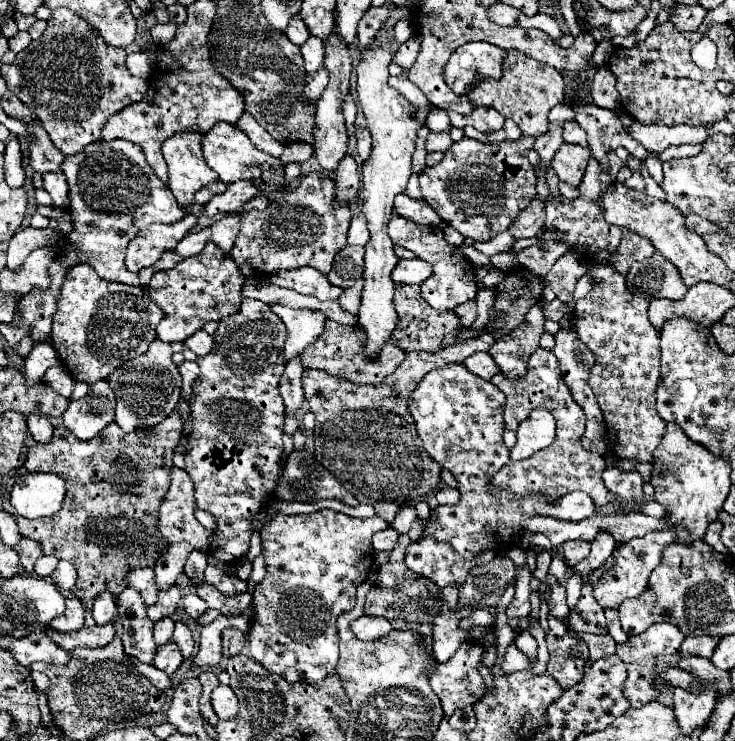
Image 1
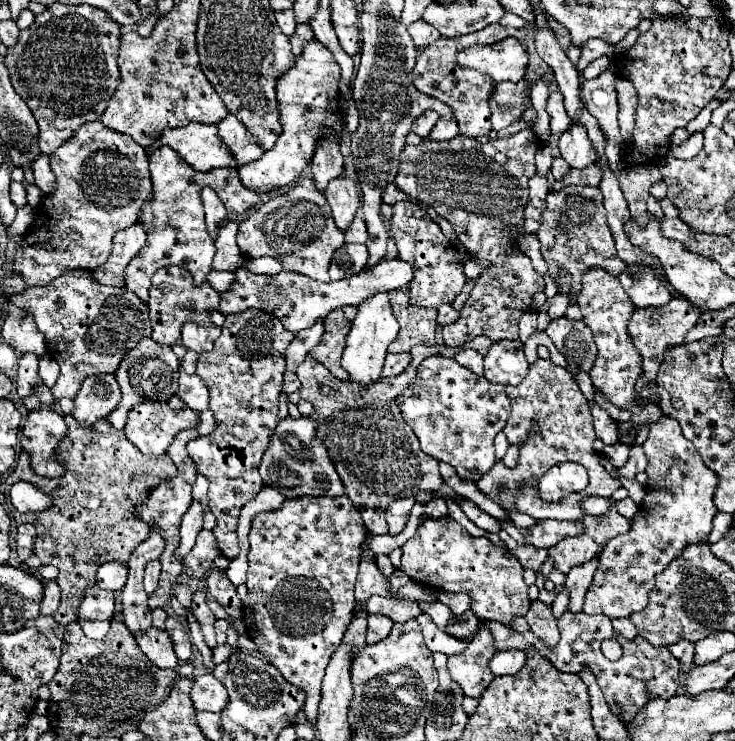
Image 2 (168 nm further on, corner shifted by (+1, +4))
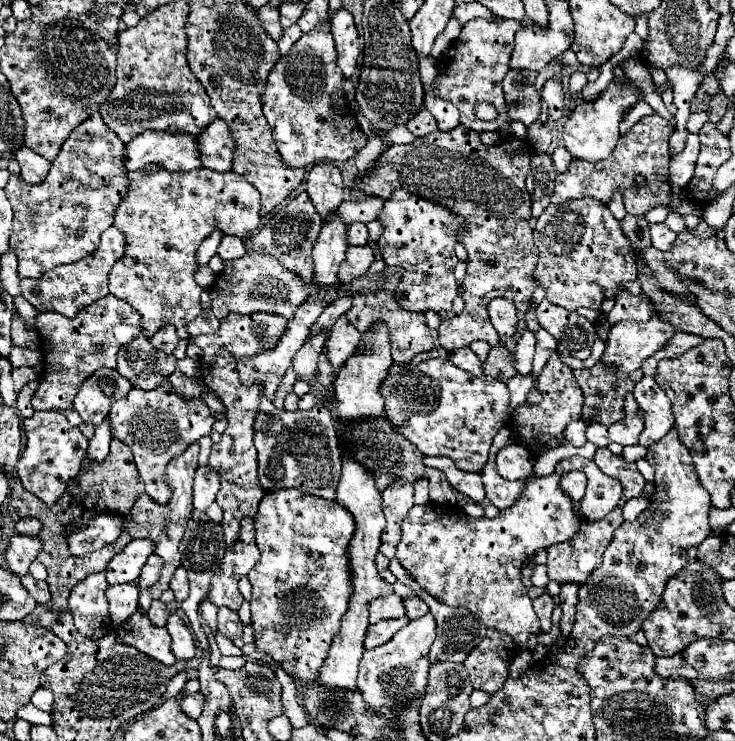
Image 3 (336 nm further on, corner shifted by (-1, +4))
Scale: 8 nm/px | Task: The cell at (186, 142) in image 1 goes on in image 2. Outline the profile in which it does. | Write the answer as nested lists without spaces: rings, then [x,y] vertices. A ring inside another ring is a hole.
[[[170,147],[158,149],[150,157],[150,179],[152,179],[152,195],[146,205],[142,205],[142,215],[138,219],[140,225],[146,229],[146,247],[140,249],[140,261],[130,261],[124,273],[124,287],[138,295],[144,303],[148,303],[148,289],[152,275],[166,265],[178,265],[194,277],[194,285],[200,285],[206,275],[212,269],[212,257],[214,257],[214,243],[204,223],[204,211],[200,193],[204,187],[212,187],[218,197],[222,197],[228,213],[246,213],[252,209],[260,195],[252,189],[246,189],[238,177],[238,169],[212,169],[206,173],[198,173],[182,161],[178,153],[174,153]]]

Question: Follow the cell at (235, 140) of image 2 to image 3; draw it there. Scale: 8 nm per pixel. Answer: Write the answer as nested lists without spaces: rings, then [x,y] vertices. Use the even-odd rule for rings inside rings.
[[[222,119],[212,121],[204,133],[198,135],[200,149],[204,155],[204,167],[214,171],[230,171],[232,169],[232,157],[236,151],[236,143],[232,141],[232,133],[228,129],[228,123]]]

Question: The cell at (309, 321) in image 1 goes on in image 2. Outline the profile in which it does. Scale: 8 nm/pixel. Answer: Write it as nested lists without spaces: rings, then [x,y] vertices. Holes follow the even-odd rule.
[[[400,259],[382,261],[378,265],[362,269],[362,273],[358,273],[354,277],[330,281],[330,283],[314,281],[306,275],[290,273],[290,271],[282,271],[276,275],[254,275],[246,267],[238,267],[234,271],[234,275],[236,275],[236,279],[234,279],[232,287],[226,293],[220,293],[218,309],[222,315],[240,313],[246,309],[262,309],[262,311],[276,315],[288,331],[298,333],[304,327],[312,327],[316,323],[316,319],[326,317],[334,307],[360,305],[362,301],[366,301],[372,295],[392,291],[392,289],[406,285],[412,279],[412,265],[406,261],[400,261]]]

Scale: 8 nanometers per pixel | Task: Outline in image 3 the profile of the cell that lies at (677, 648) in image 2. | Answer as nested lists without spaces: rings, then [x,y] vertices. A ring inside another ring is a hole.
[[[682,653],[656,659],[656,673],[660,673],[660,677],[684,677],[684,679],[696,679],[698,677],[696,675],[698,671],[684,661]]]

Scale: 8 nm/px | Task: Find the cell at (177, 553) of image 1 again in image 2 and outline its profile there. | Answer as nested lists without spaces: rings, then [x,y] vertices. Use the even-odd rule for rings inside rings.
[[[192,501],[190,509],[186,511],[186,515],[182,517],[182,525],[180,525],[180,547],[176,549],[176,555],[186,557],[196,541],[196,535],[202,529],[202,519],[204,519],[204,505],[200,501]]]

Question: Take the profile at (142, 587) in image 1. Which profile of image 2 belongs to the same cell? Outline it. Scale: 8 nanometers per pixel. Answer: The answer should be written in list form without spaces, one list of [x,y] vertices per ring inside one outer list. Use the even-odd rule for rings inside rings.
[[[148,561],[146,573],[144,573],[144,591],[152,595],[158,587],[158,577],[160,577],[160,561]]]

